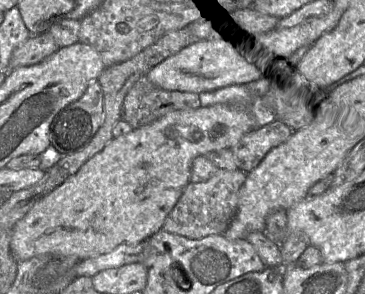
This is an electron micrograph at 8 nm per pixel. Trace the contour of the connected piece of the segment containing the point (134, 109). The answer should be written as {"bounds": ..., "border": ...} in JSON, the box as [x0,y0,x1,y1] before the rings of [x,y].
{"bounds":[121,76,203,129],"border":[[[142,76],[125,96],[121,119],[136,129],[170,112],[200,107],[203,106],[197,93],[164,90]]]}

